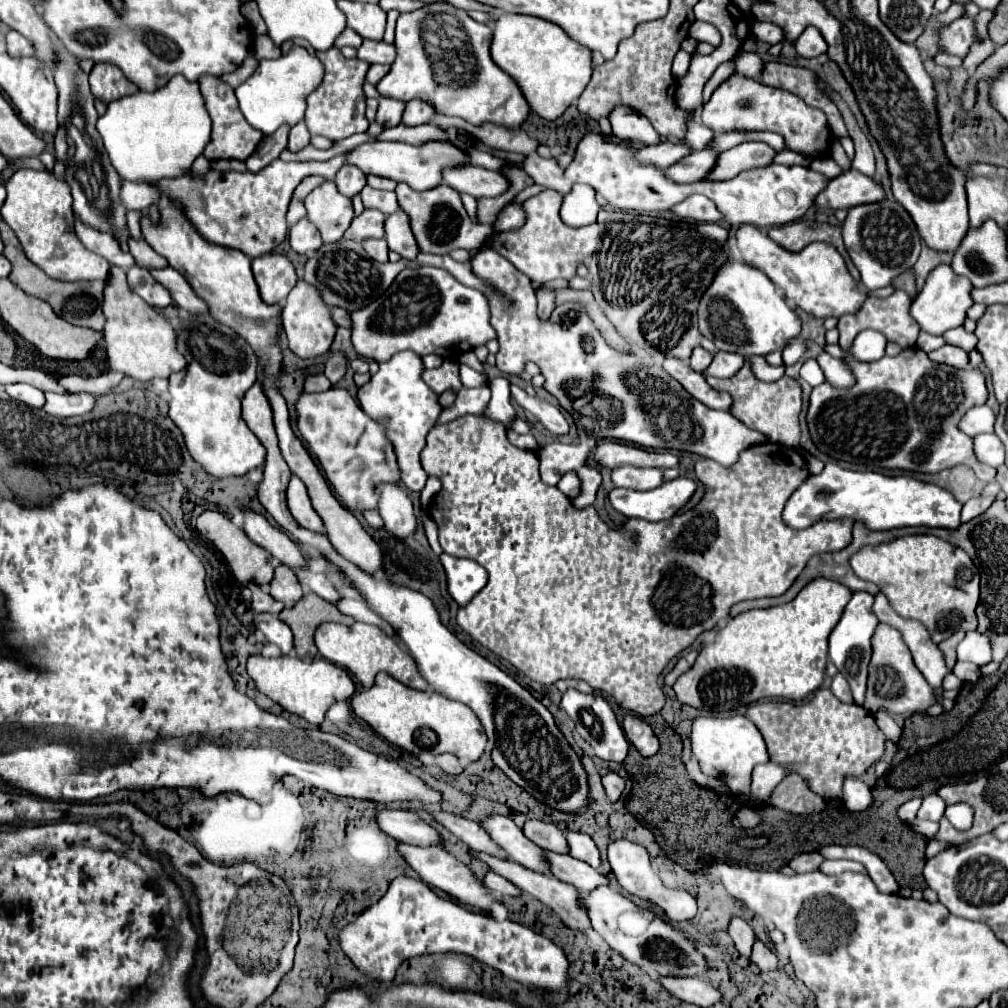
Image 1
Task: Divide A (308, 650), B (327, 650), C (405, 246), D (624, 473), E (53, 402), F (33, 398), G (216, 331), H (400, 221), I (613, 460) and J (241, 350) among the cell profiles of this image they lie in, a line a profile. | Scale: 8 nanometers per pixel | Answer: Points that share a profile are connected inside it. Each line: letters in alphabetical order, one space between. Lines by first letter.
A
B
C H
D
E
F
G J
I

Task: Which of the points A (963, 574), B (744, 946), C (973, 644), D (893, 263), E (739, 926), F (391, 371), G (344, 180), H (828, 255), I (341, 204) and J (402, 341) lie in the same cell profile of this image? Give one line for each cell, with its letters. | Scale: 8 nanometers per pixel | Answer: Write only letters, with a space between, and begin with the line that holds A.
A
B E
C
D
F
G
H
I
J

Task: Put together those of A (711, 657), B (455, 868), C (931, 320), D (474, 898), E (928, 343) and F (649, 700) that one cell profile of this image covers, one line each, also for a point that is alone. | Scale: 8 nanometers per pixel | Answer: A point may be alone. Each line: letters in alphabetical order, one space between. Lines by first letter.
A
B D
C
E
F

